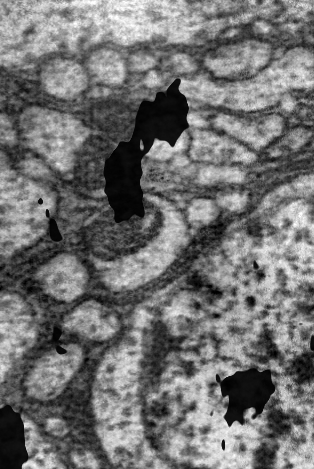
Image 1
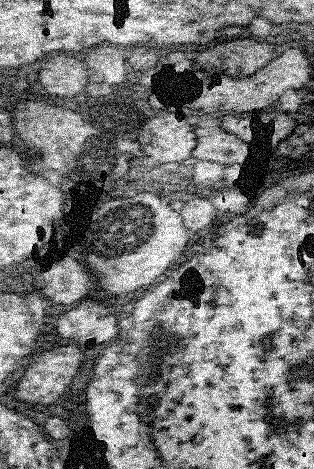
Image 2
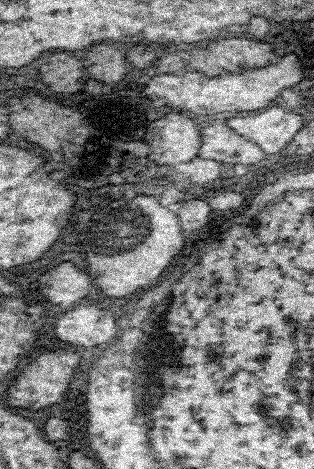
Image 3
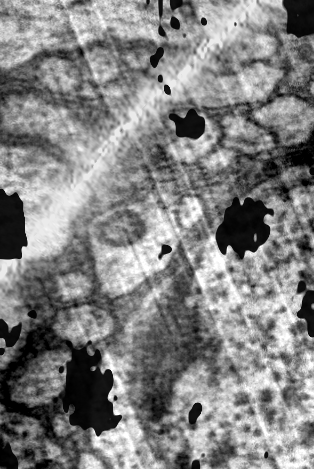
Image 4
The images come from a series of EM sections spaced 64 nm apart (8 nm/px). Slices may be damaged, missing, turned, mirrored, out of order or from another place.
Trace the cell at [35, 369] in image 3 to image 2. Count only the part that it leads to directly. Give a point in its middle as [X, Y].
[47, 379]

